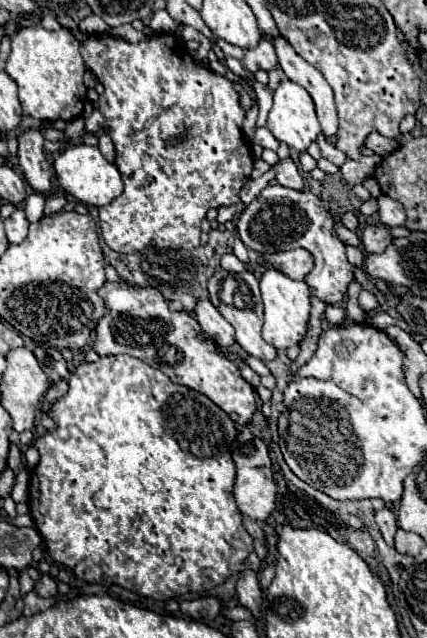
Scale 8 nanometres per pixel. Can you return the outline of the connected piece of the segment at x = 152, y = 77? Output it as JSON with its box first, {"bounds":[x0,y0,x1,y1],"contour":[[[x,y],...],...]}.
{"bounds":[80,33,254,253],"contour":[[[160,33],[138,43],[128,43],[107,34],[88,36],[80,45],[80,53],[88,69],[104,85],[98,111],[106,119],[106,129],[116,151],[115,165],[124,183],[122,195],[106,207],[100,207],[100,229],[104,241],[116,253],[134,253],[144,247],[198,247],[200,221],[206,217],[208,209],[238,203],[238,193],[250,179],[254,167],[250,143],[242,133],[244,109],[234,83],[198,65],[182,41],[170,33]]]}

